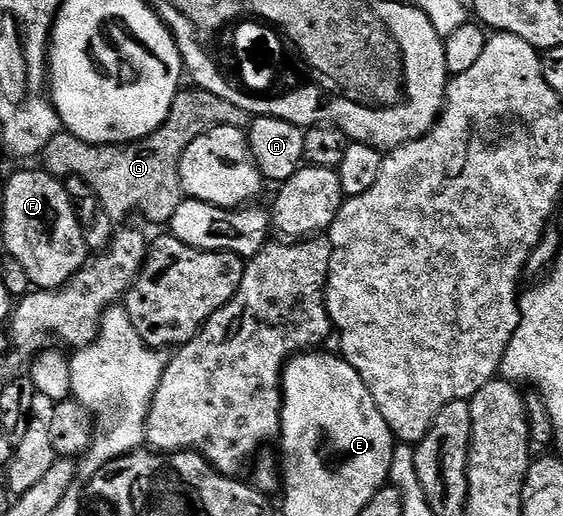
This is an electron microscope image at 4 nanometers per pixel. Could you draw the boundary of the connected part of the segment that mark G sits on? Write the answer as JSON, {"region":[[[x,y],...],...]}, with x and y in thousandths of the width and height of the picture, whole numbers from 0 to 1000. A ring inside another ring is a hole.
{"region":[[[341,167],[314,178],[297,236],[281,252],[274,252],[254,271],[238,271],[233,279],[155,279],[119,252],[108,252],[91,275],[78,285],[75,297],[76,324],[101,345],[137,341],[146,355],[156,357],[155,370],[176,388],[192,424],[201,430],[220,426],[249,409],[270,434],[304,436],[309,407],[316,407],[321,388],[329,386],[320,364],[320,316],[323,298],[330,298],[330,283],[345,275],[345,267],[359,267],[373,252],[387,244],[416,244],[439,250],[444,227],[437,213],[416,205],[416,198],[401,198],[401,190],[387,190],[387,182],[361,178]]]}

